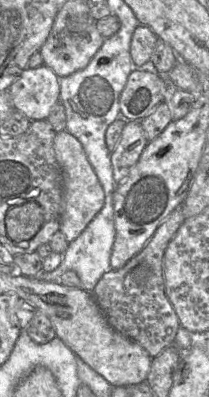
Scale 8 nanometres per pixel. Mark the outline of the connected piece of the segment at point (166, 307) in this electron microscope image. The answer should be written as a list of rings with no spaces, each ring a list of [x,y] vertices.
[[[179,206],[160,223],[141,251],[123,267],[106,272],[92,291],[110,326],[140,344],[152,358],[174,343],[181,326],[177,313],[166,295],[163,258],[169,242],[184,220]]]

